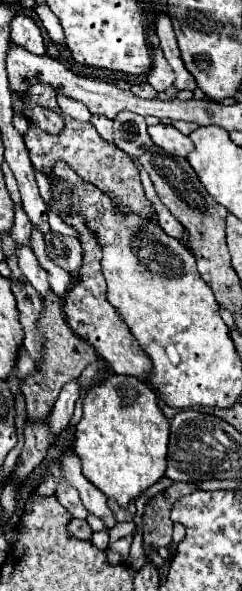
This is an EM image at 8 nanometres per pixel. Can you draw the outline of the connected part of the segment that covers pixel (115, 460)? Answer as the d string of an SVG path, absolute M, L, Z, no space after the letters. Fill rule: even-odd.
M112 374L102 382L96 382L82 400L82 420L76 426L78 444L74 442L74 450L76 456L80 458L84 478L90 480L100 492L114 498L122 508L126 508L130 500L138 498L144 490L148 490L164 476L168 432L170 424L162 414L162 410L158 408L158 396L144 380L134 376Z

